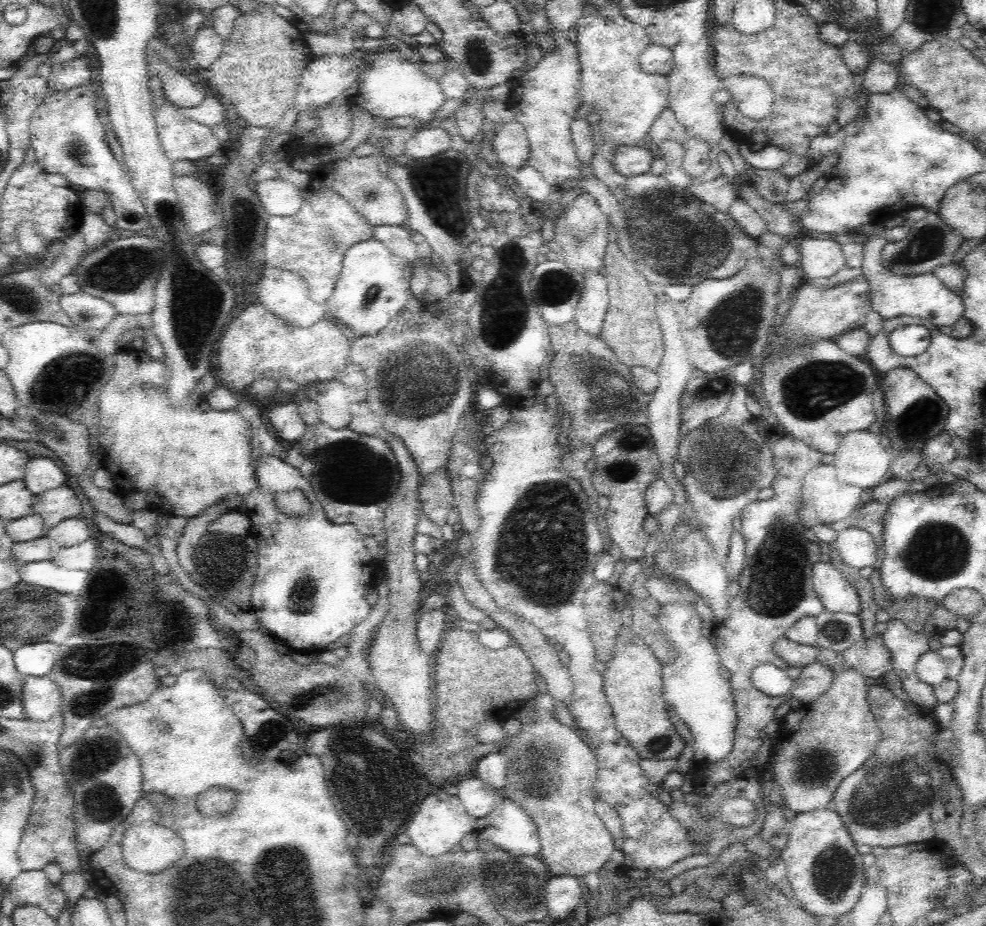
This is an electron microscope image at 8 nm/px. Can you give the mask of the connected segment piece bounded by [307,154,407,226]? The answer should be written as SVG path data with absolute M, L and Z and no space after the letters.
M350 154L345 160L328 162L317 166L310 174L311 180L307 193L332 190L340 194L372 226L394 226L407 221L407 207L396 183L390 181L379 170L380 161L374 156L359 158Z

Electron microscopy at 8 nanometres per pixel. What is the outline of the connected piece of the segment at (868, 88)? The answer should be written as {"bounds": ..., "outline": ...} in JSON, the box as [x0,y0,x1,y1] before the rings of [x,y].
{"bounds":[861,58,898,93],"outline":[[[872,58],[863,72],[861,86],[866,93],[890,93],[898,85],[898,63],[890,63]]]}

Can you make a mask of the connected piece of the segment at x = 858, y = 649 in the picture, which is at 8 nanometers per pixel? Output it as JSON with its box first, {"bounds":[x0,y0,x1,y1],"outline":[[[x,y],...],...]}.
{"bounds":[841,634,893,681],"outline":[[[880,634],[876,638],[863,638],[841,654],[847,668],[857,670],[867,681],[884,677],[888,670],[893,670],[892,656]]]}

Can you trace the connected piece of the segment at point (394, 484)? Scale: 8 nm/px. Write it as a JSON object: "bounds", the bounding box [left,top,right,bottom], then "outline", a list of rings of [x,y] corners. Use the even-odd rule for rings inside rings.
{"bounds":[285,423,400,504],"outline":[[[323,423],[307,428],[302,438],[292,443],[285,461],[297,468],[308,482],[312,480],[312,486],[318,482],[328,498],[340,502],[378,504],[384,500],[391,500],[390,496],[393,496],[398,488],[400,479],[395,454],[385,438],[364,436],[356,434],[353,430],[332,430]],[[314,476],[320,476],[322,480],[316,480]],[[338,488],[340,496],[332,496],[338,492]]]}

